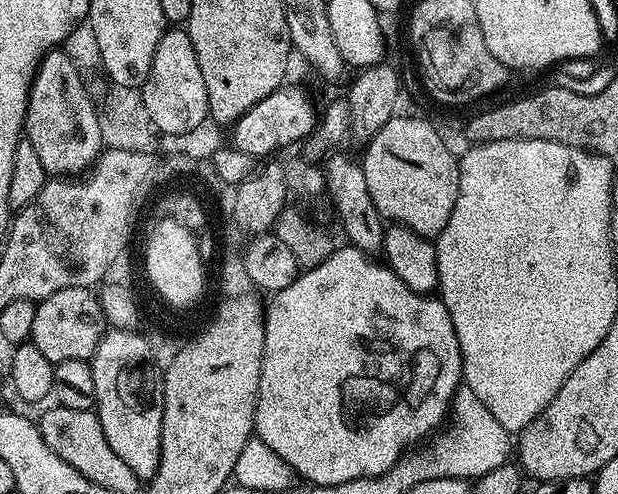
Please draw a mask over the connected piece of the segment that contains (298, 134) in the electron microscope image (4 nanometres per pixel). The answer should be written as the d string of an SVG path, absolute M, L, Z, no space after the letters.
M283 86L277 88L272 94L268 94L268 98L256 102L252 110L248 110L239 120L234 121L232 146L240 154L261 158L269 152L278 152L281 148L296 143L297 140L298 143L305 141L306 137L315 131L315 128L314 104L306 97L305 90Z

